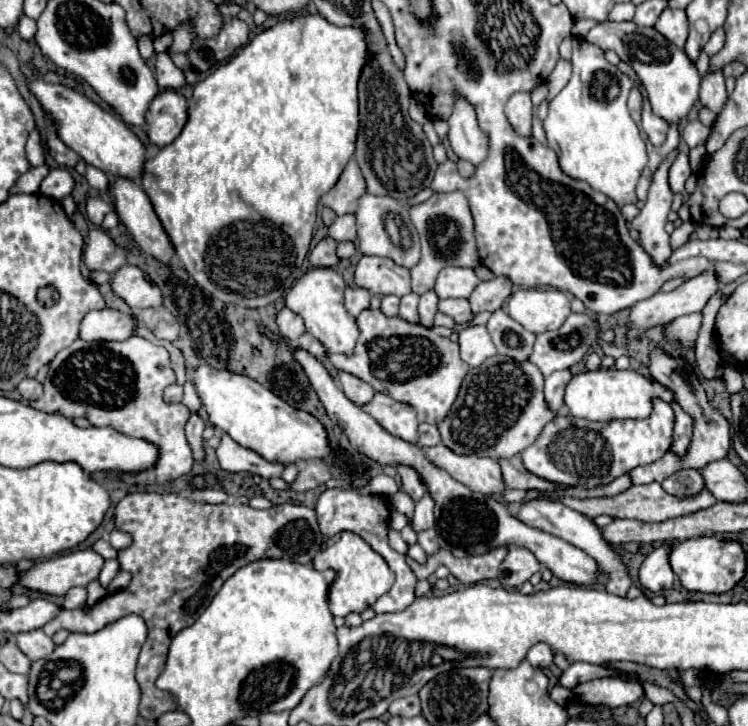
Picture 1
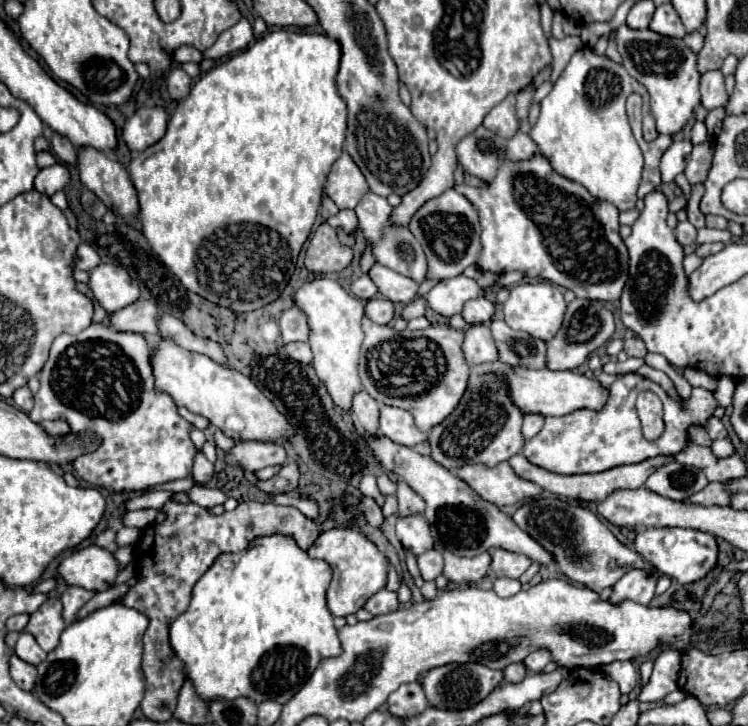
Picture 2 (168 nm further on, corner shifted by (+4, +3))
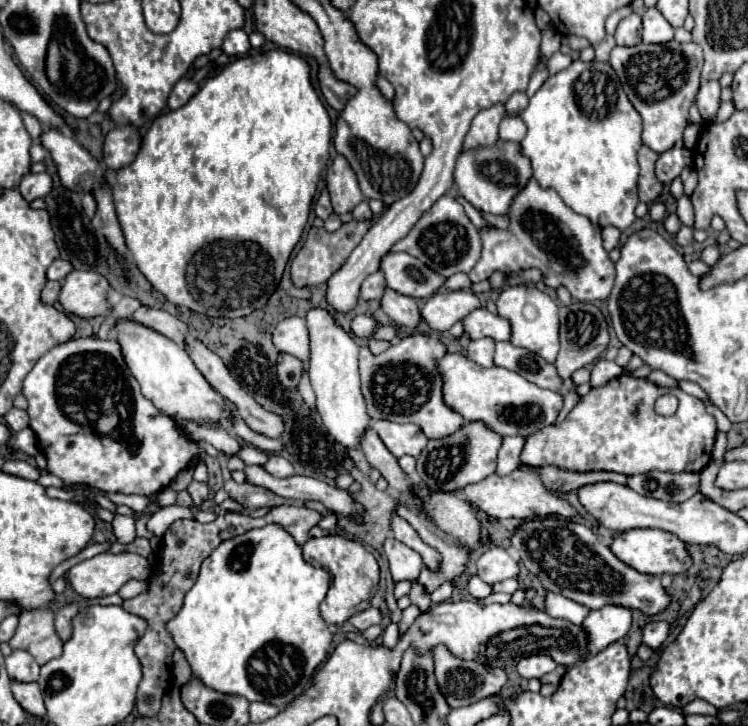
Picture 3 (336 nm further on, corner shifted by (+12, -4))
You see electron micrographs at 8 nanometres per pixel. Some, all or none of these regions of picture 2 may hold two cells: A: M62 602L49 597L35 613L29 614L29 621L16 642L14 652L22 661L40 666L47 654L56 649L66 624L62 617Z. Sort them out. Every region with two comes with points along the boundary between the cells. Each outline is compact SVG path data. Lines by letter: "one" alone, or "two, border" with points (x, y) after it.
A: two, border (23, 632), (29, 632), (47, 653)

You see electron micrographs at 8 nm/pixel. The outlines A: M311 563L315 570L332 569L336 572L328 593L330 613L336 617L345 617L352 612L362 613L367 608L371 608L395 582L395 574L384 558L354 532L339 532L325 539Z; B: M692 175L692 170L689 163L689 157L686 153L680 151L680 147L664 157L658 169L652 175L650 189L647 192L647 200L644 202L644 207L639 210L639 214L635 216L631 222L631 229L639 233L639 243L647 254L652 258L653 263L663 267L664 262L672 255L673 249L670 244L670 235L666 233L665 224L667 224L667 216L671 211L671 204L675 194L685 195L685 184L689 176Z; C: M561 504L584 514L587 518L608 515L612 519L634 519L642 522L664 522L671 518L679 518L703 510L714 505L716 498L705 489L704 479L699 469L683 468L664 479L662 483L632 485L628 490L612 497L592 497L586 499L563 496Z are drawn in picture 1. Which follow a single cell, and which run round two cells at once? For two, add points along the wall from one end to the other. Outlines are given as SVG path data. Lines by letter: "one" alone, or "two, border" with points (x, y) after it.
A: one
B: two, border (679, 150), (668, 168), (668, 184), (674, 194)
C: two, border (661, 483), (661, 486), (666, 491), (678, 496), (693, 495), (702, 488), (704, 489)

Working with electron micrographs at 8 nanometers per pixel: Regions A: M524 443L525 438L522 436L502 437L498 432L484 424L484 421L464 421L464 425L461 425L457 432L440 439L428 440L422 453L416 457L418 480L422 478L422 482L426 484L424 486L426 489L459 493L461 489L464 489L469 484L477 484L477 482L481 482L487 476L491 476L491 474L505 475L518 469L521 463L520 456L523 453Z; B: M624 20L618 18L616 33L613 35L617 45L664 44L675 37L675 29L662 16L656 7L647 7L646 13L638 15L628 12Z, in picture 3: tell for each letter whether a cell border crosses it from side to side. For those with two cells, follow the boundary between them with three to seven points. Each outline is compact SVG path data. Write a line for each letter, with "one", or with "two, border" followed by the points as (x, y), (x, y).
A: two, border (504, 437), (497, 451), (495, 473)
B: two, border (641, 15), (642, 27), (640, 29), (640, 38), (642, 42)

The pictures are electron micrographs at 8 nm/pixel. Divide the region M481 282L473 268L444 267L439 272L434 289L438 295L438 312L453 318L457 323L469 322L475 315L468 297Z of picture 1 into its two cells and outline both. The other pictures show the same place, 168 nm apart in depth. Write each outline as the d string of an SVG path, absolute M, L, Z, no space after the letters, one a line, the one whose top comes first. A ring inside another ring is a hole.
M449 266L439 272L433 290L439 299L468 299L479 282L473 268Z
M439 299L437 307L438 312L450 316L457 323L469 322L475 316L468 299Z

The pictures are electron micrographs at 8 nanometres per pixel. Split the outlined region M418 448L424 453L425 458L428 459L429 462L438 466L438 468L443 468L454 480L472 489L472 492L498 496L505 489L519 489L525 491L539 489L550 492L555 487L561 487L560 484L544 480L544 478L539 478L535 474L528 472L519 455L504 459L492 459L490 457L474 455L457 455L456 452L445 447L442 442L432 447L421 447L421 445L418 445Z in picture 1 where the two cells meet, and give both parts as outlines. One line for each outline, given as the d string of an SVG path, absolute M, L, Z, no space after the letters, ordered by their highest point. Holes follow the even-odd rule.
M439 442L432 447L421 447L426 459L443 468L454 480L472 489L472 492L498 496L505 490L497 459L474 455L457 455Z
M519 455L512 458L497 459L501 468L502 481L505 489L519 489L528 491L530 489L539 489L551 491L555 487L561 487L560 484L539 478L526 470L524 463Z

